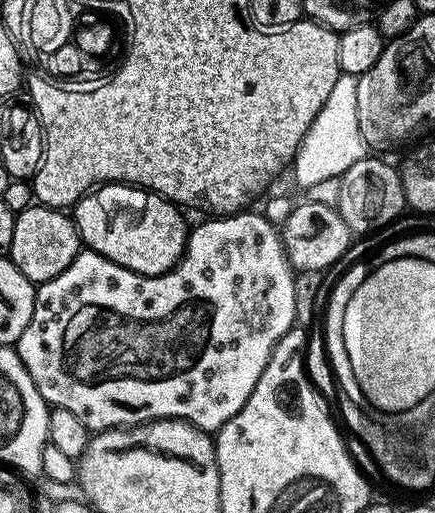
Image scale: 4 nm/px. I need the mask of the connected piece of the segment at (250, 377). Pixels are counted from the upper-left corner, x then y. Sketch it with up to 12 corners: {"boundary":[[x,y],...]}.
{"boundary":[[266,214],[163,275],[95,251],[17,350],[88,431],[217,433],[295,324]]}

